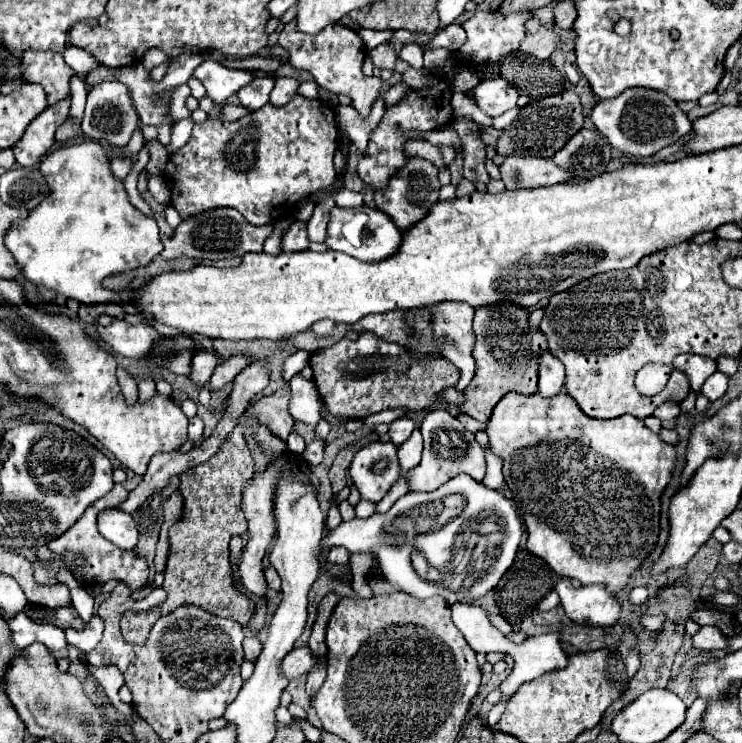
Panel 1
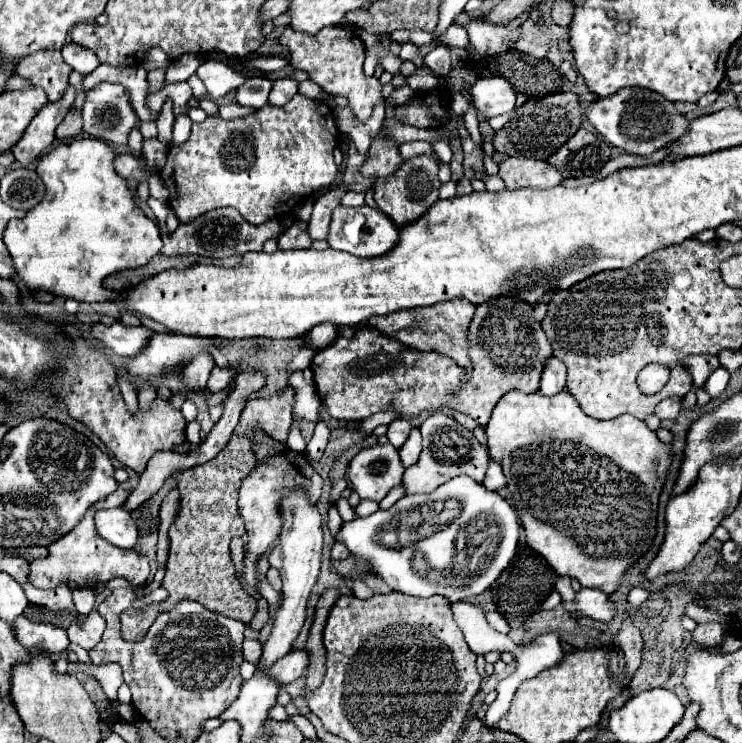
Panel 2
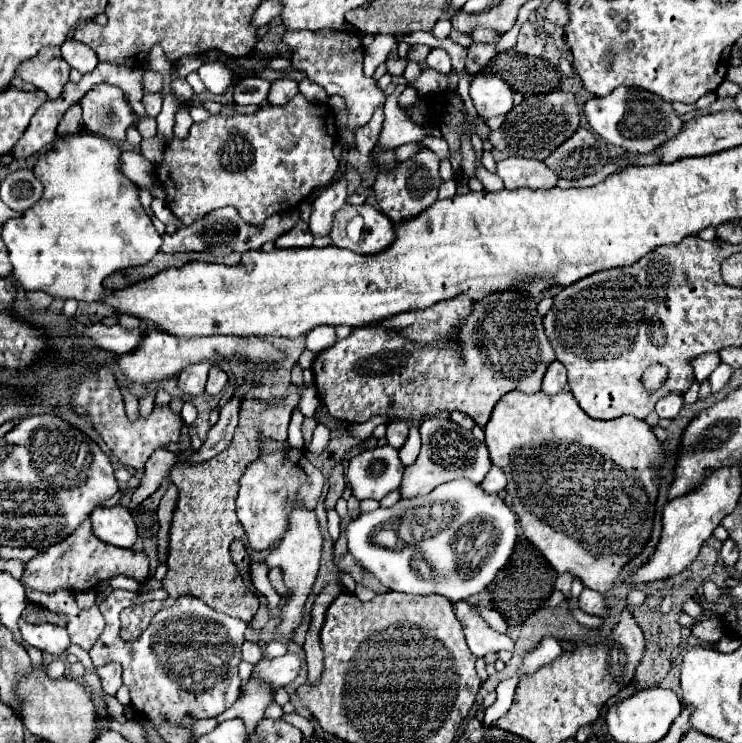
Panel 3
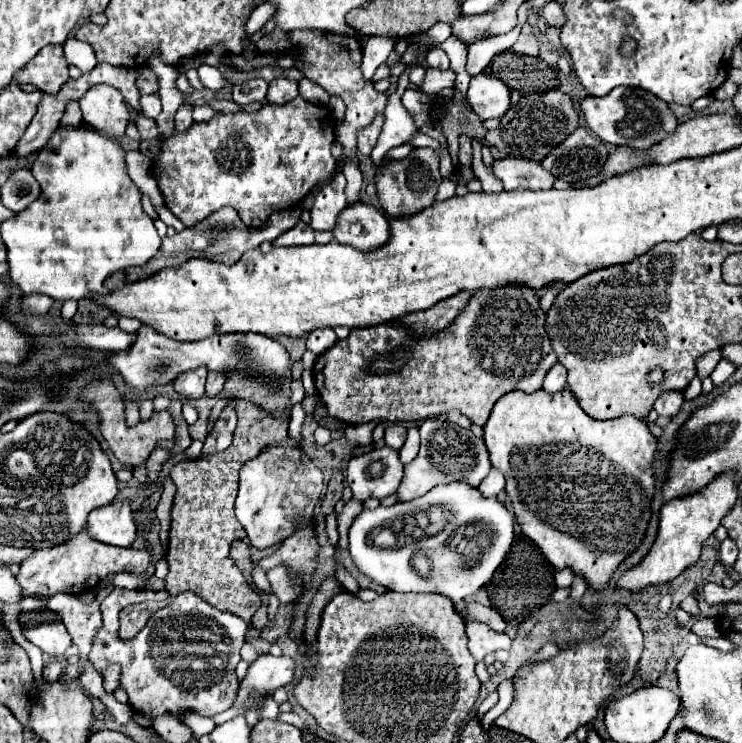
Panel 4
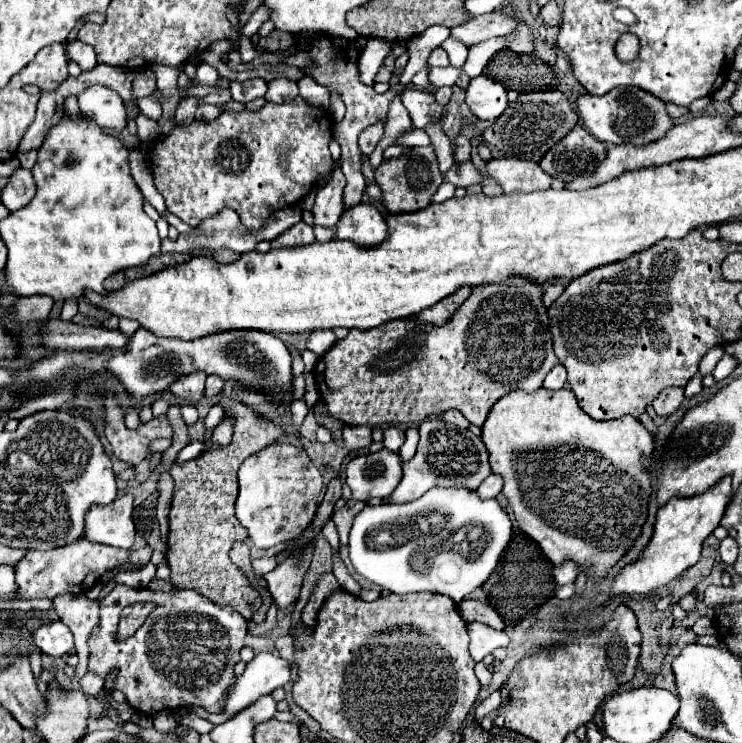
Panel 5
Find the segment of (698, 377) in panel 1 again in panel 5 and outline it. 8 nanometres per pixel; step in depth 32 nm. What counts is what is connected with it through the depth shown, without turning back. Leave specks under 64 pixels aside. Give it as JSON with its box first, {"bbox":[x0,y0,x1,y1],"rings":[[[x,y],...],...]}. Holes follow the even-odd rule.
{"bbox":[698,348,724,376],"rings":[[[712,348],[712,350],[700,360],[700,364],[698,364],[698,372],[700,372],[702,376],[710,374],[722,356],[724,356],[724,348]]]}

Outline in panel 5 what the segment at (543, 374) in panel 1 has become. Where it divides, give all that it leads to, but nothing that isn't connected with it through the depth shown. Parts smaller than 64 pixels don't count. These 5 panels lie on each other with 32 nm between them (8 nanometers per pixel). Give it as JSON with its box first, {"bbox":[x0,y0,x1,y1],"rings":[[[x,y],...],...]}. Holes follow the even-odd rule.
{"bbox":[544,364,566,390],"rings":[[[556,364],[548,372],[548,376],[544,380],[544,388],[548,388],[548,390],[560,390],[560,388],[564,388],[564,384],[566,384],[566,370],[560,364]]]}

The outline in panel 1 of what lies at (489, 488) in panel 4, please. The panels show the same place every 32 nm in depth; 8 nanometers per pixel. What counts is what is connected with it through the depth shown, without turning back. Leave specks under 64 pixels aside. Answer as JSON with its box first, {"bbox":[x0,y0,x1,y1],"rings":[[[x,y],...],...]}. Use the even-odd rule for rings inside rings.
{"bbox":[484,448,504,490],"rings":[[[486,448],[486,464],[488,464],[488,472],[486,472],[484,484],[488,488],[494,488],[496,490],[504,482],[504,476],[502,476],[502,458],[498,458],[496,454],[490,452],[490,448]]]}

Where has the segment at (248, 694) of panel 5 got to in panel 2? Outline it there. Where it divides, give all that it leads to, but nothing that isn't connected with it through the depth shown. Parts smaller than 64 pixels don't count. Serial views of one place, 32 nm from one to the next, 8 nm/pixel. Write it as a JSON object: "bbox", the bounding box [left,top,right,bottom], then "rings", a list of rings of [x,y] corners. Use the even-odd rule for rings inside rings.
{"bbox":[276,650,310,684],"rings":[[[292,650],[292,652],[288,652],[288,656],[284,656],[276,662],[276,676],[280,676],[280,680],[284,680],[284,684],[290,684],[292,680],[296,680],[304,674],[308,664],[310,664],[310,658],[308,658],[306,650]]]}

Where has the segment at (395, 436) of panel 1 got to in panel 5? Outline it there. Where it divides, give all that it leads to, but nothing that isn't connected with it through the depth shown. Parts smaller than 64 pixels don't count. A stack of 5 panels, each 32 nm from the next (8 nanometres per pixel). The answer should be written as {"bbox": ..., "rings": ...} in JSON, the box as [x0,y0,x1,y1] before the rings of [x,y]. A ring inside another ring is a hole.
{"bbox":[384,426,404,452],"rings":[[[388,426],[384,428],[384,446],[392,452],[398,452],[400,446],[404,444],[404,430],[398,428],[398,426]]]}

